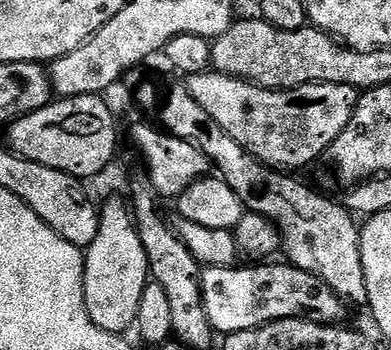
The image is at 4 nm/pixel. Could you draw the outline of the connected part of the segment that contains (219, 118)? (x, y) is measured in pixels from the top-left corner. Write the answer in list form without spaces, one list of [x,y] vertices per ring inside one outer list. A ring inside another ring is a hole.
[[[214,69],[186,76],[185,86],[193,101],[197,101],[237,145],[272,169],[307,167],[314,159],[322,155],[324,158],[341,129],[349,125],[349,117],[353,117],[360,96],[360,92],[349,85],[332,83],[310,83],[292,91],[271,91]]]

